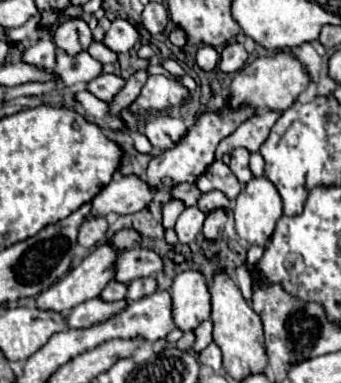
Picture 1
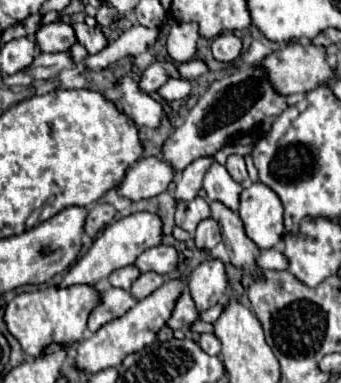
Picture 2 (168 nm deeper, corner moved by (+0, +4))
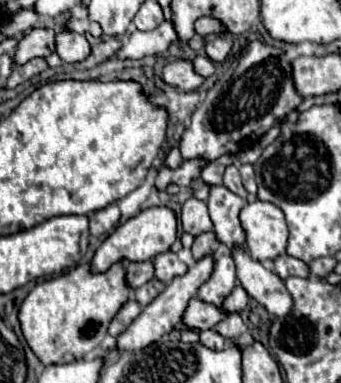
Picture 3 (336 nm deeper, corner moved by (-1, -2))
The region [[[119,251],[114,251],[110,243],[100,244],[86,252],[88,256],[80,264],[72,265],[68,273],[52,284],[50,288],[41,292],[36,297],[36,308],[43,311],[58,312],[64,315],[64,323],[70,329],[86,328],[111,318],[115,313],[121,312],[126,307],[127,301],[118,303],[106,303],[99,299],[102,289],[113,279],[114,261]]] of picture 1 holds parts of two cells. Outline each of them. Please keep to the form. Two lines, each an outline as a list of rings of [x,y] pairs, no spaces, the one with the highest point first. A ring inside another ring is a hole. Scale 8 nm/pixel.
[[[109,242],[101,243],[86,252],[88,256],[78,266],[76,266],[76,262],[64,277],[61,277],[55,284],[52,284],[50,288],[47,288],[36,297],[36,308],[43,311],[58,312],[58,314],[65,316],[70,313],[70,309],[74,308],[74,306],[86,302],[86,300],[100,297],[102,289],[113,279],[114,261],[118,253],[119,251],[114,251],[114,248],[110,247]]]
[[[99,297],[86,300],[70,309],[70,313],[64,316],[64,323],[70,329],[86,328],[111,318],[113,314],[121,312],[126,304],[126,300],[106,303]]]

